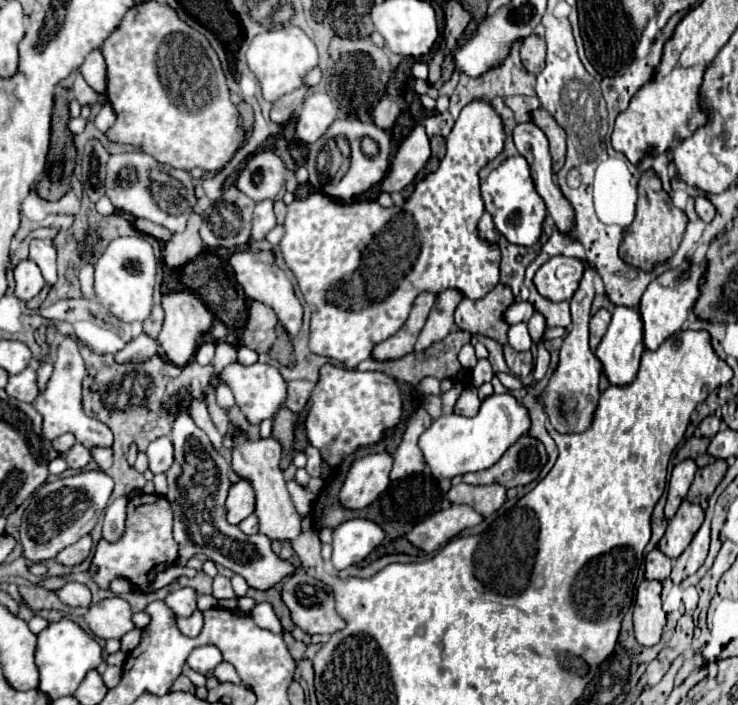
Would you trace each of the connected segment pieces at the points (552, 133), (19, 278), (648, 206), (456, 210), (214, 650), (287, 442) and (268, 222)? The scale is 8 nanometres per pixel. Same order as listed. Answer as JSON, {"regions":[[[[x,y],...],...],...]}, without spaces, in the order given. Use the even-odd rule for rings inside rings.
{"regions":[[[[539,108],[533,112],[531,120],[545,132],[549,138],[549,148],[551,148],[551,158],[553,158],[553,172],[559,172],[565,164],[565,130],[547,114],[547,110]]],[[[21,260],[15,266],[15,282],[17,282],[15,296],[23,302],[37,296],[41,292],[41,288],[45,286],[43,274],[39,272],[39,266],[33,260]]],[[[647,172],[641,176],[639,180],[639,200],[637,200],[637,214],[633,224],[629,226],[629,230],[625,230],[625,238],[623,244],[619,248],[621,258],[635,266],[641,268],[645,272],[651,272],[657,264],[667,262],[679,248],[681,238],[685,234],[687,228],[687,216],[683,210],[675,208],[669,202],[669,194],[663,192],[659,178],[653,172]]],[[[475,98],[469,104],[465,104],[461,108],[461,114],[447,138],[447,154],[441,160],[439,168],[429,174],[425,180],[417,182],[415,192],[409,196],[409,200],[403,206],[391,206],[391,208],[383,208],[377,200],[369,200],[369,202],[353,202],[353,204],[341,204],[337,200],[331,200],[329,196],[323,196],[319,192],[311,194],[305,200],[295,200],[293,204],[287,206],[287,218],[285,218],[285,236],[279,242],[279,250],[287,262],[287,266],[293,270],[299,288],[307,300],[307,304],[313,308],[311,310],[311,336],[309,336],[309,348],[313,352],[317,352],[319,356],[333,356],[335,360],[343,362],[345,368],[355,368],[361,360],[371,356],[371,350],[387,340],[389,336],[393,336],[405,322],[407,316],[411,312],[413,300],[419,292],[433,292],[439,294],[447,288],[457,288],[461,290],[463,296],[471,298],[471,300],[479,300],[483,296],[487,296],[499,282],[499,248],[487,248],[487,244],[483,244],[483,240],[479,240],[479,236],[475,236],[475,224],[479,220],[479,216],[485,212],[483,208],[483,198],[481,198],[481,190],[479,190],[479,170],[483,166],[487,166],[491,160],[495,160],[505,148],[505,128],[503,128],[503,118],[495,112],[495,108],[491,106],[489,100],[485,98]]],[[[199,646],[191,652],[191,656],[187,658],[187,664],[191,670],[201,672],[201,674],[209,674],[213,672],[213,668],[223,660],[221,650],[217,646]]],[[[281,406],[279,412],[273,418],[273,436],[283,446],[283,462],[281,468],[287,468],[291,464],[293,456],[293,412],[287,406]]],[[[263,200],[255,206],[255,218],[253,218],[253,228],[251,236],[255,240],[263,240],[267,232],[277,224],[275,214],[273,214],[273,200]]]]}

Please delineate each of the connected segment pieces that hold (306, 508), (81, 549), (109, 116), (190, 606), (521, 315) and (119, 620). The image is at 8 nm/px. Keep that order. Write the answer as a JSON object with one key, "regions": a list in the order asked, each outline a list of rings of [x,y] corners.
{"regions":[[[[295,480],[287,482],[287,490],[289,490],[291,498],[293,498],[293,504],[295,504],[297,512],[299,512],[301,516],[309,514],[309,512],[311,512],[311,504],[313,504],[315,496],[313,496],[313,494],[311,494],[307,488],[303,488],[301,484],[297,484]]],[[[83,536],[83,538],[81,538],[81,540],[77,540],[75,544],[67,546],[65,550],[61,550],[61,552],[57,554],[57,562],[61,562],[61,564],[67,564],[67,566],[79,564],[79,562],[83,562],[83,560],[89,556],[89,552],[91,552],[91,546],[93,546],[93,542],[91,542],[91,536]]],[[[99,110],[99,114],[97,114],[97,118],[95,118],[95,126],[97,126],[97,130],[107,130],[111,124],[115,122],[115,112],[113,110]]],[[[177,588],[167,594],[165,604],[181,618],[191,616],[197,610],[197,592],[193,588]]],[[[515,302],[511,304],[511,308],[507,308],[507,322],[509,324],[519,324],[519,322],[527,322],[533,316],[533,306],[529,302]]],[[[113,596],[97,602],[85,614],[91,632],[99,638],[121,638],[135,628],[133,612],[127,600]]]]}

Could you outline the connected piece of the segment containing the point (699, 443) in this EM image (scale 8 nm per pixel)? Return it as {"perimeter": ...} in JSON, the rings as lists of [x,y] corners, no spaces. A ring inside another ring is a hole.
{"perimeter":[[[691,438],[685,442],[685,446],[679,450],[679,458],[693,458],[699,466],[705,466],[713,462],[713,458],[707,454],[709,440],[707,438]]]}

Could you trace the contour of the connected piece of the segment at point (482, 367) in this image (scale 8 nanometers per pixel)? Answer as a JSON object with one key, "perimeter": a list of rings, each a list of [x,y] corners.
{"perimeter":[[[478,359],[475,368],[471,372],[472,384],[476,388],[484,384],[485,382],[490,382],[494,375],[492,366],[488,359]]]}

